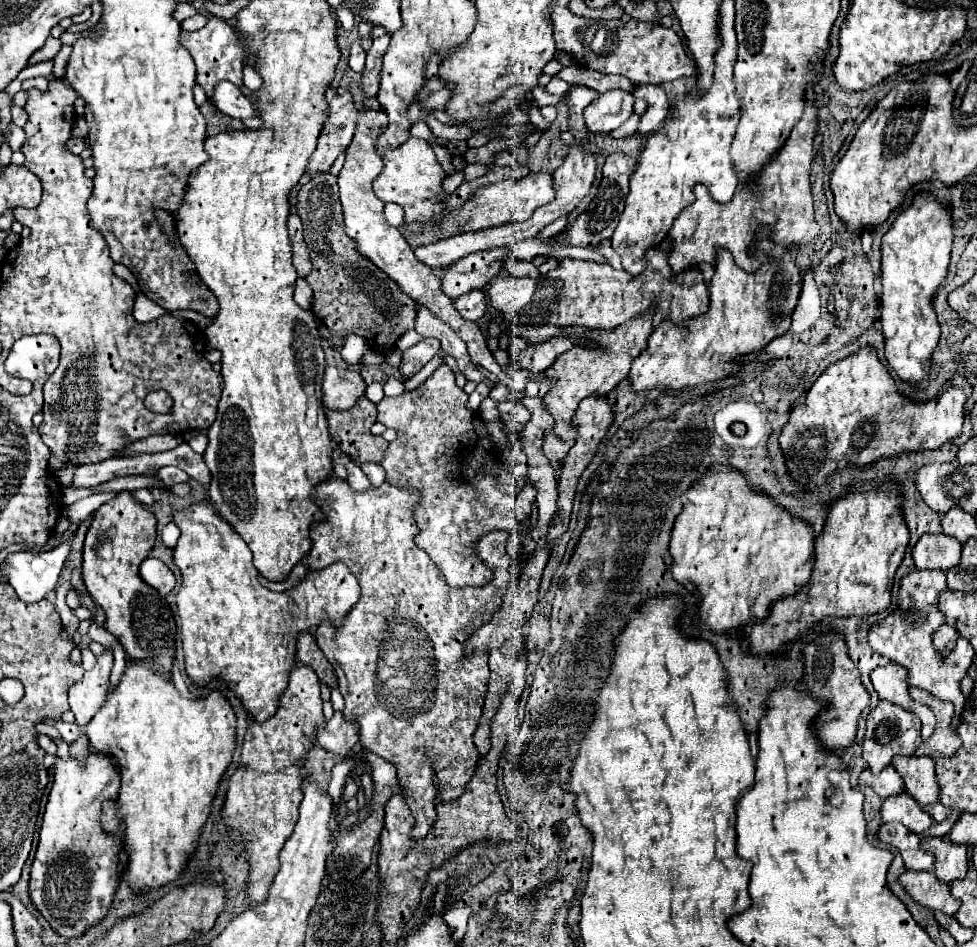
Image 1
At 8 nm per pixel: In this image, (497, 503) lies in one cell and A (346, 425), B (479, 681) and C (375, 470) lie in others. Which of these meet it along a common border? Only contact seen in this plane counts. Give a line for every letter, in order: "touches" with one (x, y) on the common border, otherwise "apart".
A: touches (385, 454)
B: touches (430, 556)
C: touches (384, 471)

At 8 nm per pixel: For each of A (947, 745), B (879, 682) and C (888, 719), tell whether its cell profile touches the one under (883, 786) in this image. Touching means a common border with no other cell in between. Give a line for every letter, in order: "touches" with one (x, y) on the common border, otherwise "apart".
A: apart
B: apart
C: touches (877, 773)

